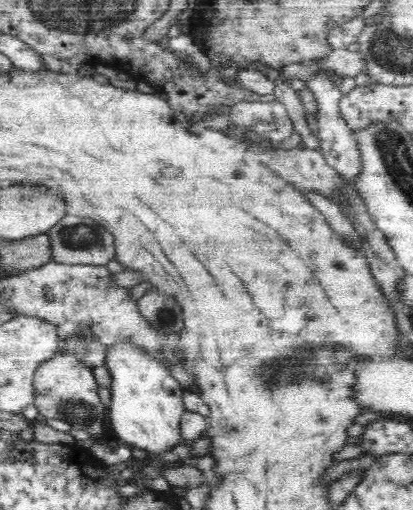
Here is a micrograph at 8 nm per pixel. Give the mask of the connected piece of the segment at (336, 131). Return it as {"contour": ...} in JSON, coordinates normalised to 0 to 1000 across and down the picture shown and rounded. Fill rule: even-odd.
{"contour":[[[792,141],[772,145],[772,153],[748,157],[741,165],[743,173],[763,182],[768,202],[772,202],[772,235],[768,239],[772,247],[770,275],[775,278],[775,296],[785,302],[792,322],[831,343],[838,353],[855,357],[872,327],[872,318],[867,318],[867,306],[862,306],[867,298],[862,298],[862,286],[857,284],[852,253],[828,233],[823,212],[818,210],[831,184],[826,184],[821,169],[811,165],[811,153]]]}

